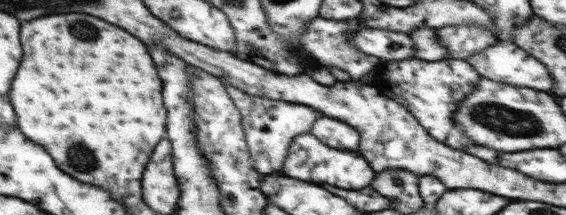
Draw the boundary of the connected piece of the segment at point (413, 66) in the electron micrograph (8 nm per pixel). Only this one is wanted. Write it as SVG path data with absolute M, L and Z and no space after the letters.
M405 58L383 62L378 67L373 85L387 98L409 110L433 138L453 149L465 150L467 145L473 145L474 142L457 128L457 122L453 122L453 113L457 113L459 101L475 89L480 77L466 60L447 58L437 62L423 62L417 58Z

